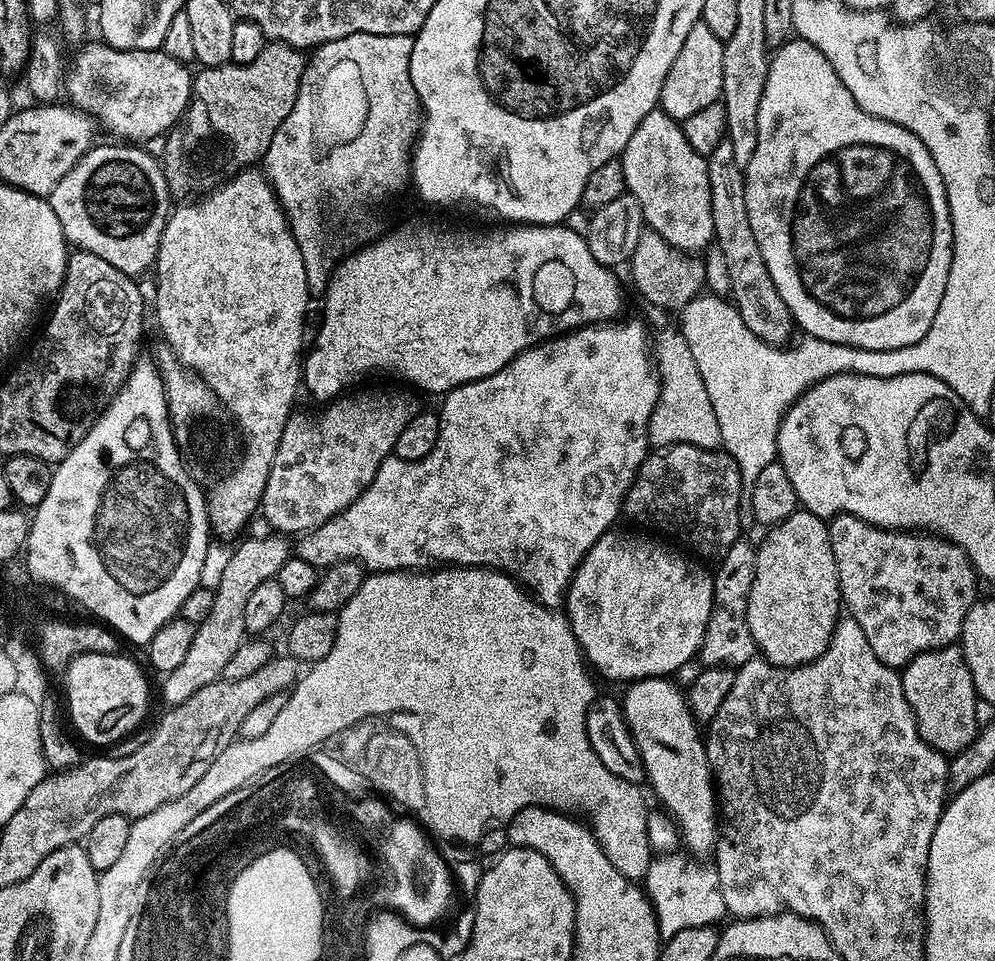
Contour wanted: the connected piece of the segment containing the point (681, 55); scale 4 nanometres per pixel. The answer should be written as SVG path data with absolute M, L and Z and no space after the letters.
M702 22L690 26L690 34L686 34L686 42L682 42L682 50L678 50L678 58L674 58L674 66L670 66L670 74L666 74L666 82L662 82L659 107L670 118L683 122L690 114L698 114L698 110L717 103L723 94L722 58L725 41L714 38L710 26Z

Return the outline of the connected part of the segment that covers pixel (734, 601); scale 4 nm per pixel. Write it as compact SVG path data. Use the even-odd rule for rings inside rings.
M747 538L738 539L715 565L712 578L714 586L712 613L698 653L701 665L709 668L735 669L741 664L750 662L757 655L758 649L750 634L750 626L746 622L746 606L748 605L750 586L754 586L756 549L757 545L751 544Z

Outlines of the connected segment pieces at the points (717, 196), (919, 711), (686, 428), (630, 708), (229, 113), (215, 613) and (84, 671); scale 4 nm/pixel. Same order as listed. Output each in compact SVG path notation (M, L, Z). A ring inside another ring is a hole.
M725 138L714 146L714 150L706 158L714 244L726 258L732 288L730 300L735 304L744 325L766 343L784 346L789 343L788 335L794 332L794 321L786 302L782 302L782 294L778 294L774 282L768 277L768 271L762 262L762 250L758 250L754 230L750 230L750 214L746 214L744 170L742 160L736 156L739 156L738 150L731 140Z
M959 647L935 648L908 661L900 678L906 702L910 702L916 725L922 737L936 752L955 754L976 737L976 704L978 697L972 675L964 665L964 653Z
M679 330L664 332L654 340L654 367L660 382L660 397L648 423L649 433L660 435L661 449L676 444L689 444L695 448L721 447L718 418L714 406L710 406L710 394L706 394L706 382L698 374L698 362L690 354L690 346Z
M649 678L629 683L622 699L624 720L636 749L640 751L640 761L644 764L647 783L652 783L652 792L661 800L663 811L672 817L682 844L693 857L711 857L716 851L718 835L718 793L714 783L714 773L708 764L708 750L702 739L702 728L688 708L685 693L672 685L668 678Z
M279 42L265 43L262 54L249 64L201 67L192 81L192 96L200 96L200 104L204 104L196 116L208 116L224 136L232 136L258 162L268 152L278 126L294 110L305 67L306 56L301 49Z
M283 535L252 536L240 545L231 549L226 570L222 573L222 580L215 591L211 593L212 605L204 616L204 621L196 624L194 642L190 642L190 650L185 660L175 670L170 670L163 677L164 685L160 692L164 695L165 705L181 704L194 694L194 690L202 690L202 686L210 686L221 679L226 670L226 662L238 650L238 646L246 639L244 631L244 614L246 612L246 598L262 586L262 582L273 579L278 570L282 570L282 562L286 562L290 555L290 544Z
M81 652L71 657L63 669L64 692L68 695L68 712L72 715L72 724L92 744L112 744L122 739L143 722L148 712L148 680L130 657L120 655L116 652Z

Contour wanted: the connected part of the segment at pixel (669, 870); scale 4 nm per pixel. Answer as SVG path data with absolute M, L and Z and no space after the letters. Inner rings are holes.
M672 850L667 854L657 855L649 865L642 884L656 911L661 937L667 938L694 926L715 925L716 920L726 916L722 890L715 871L711 867L703 868L700 864L703 863L699 859L683 851Z

